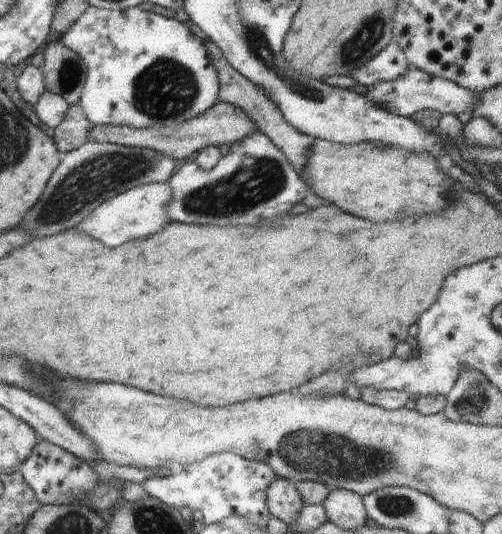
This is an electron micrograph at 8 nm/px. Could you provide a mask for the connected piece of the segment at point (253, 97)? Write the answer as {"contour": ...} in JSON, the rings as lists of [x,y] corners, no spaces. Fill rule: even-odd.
{"contour":[[[210,40],[203,41],[206,51],[218,73],[218,79],[220,81],[220,93],[218,99],[220,102],[229,103],[235,105],[238,109],[242,109],[254,123],[260,132],[265,133],[278,149],[282,150],[282,153],[290,161],[290,165],[294,168],[294,171],[302,177],[304,169],[308,169],[308,157],[312,157],[312,138],[298,131],[295,127],[292,127],[286,121],[284,115],[280,111],[280,107],[276,105],[257,85],[254,85],[251,81],[248,81],[247,77],[244,77],[239,71],[236,71],[229,64],[229,61],[222,55],[222,52],[216,44]]]}

